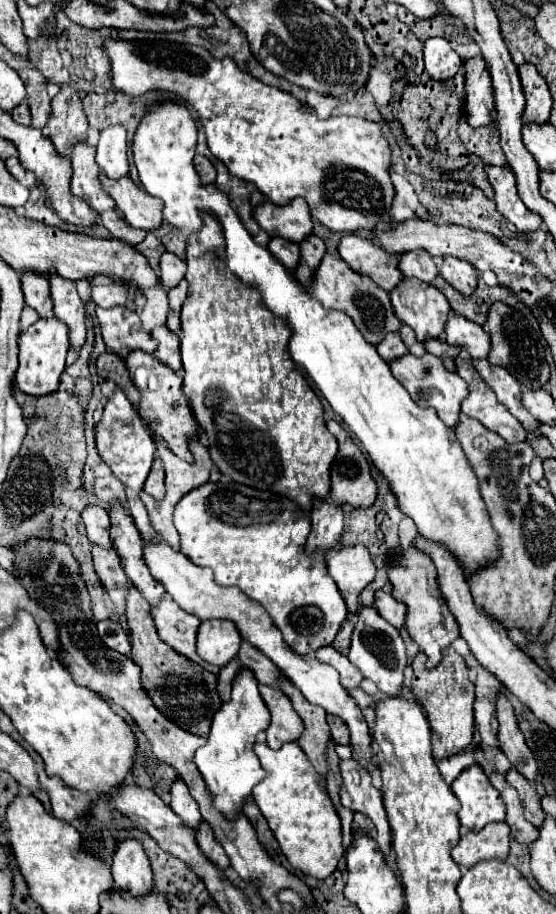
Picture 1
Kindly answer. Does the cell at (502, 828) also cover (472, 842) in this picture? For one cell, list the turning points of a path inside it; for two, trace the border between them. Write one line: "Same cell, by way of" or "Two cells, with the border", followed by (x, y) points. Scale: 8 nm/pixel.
Same cell, by way of (487, 832)

